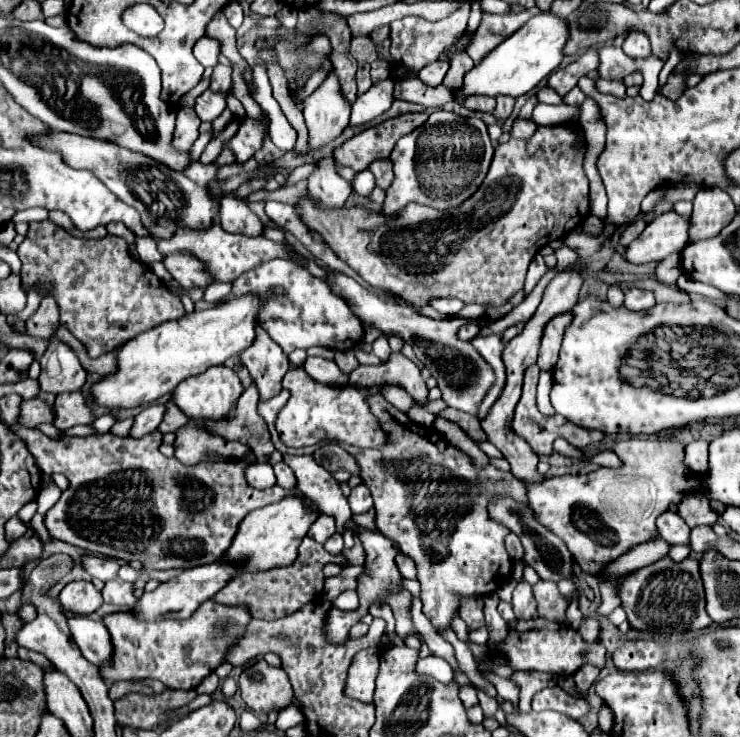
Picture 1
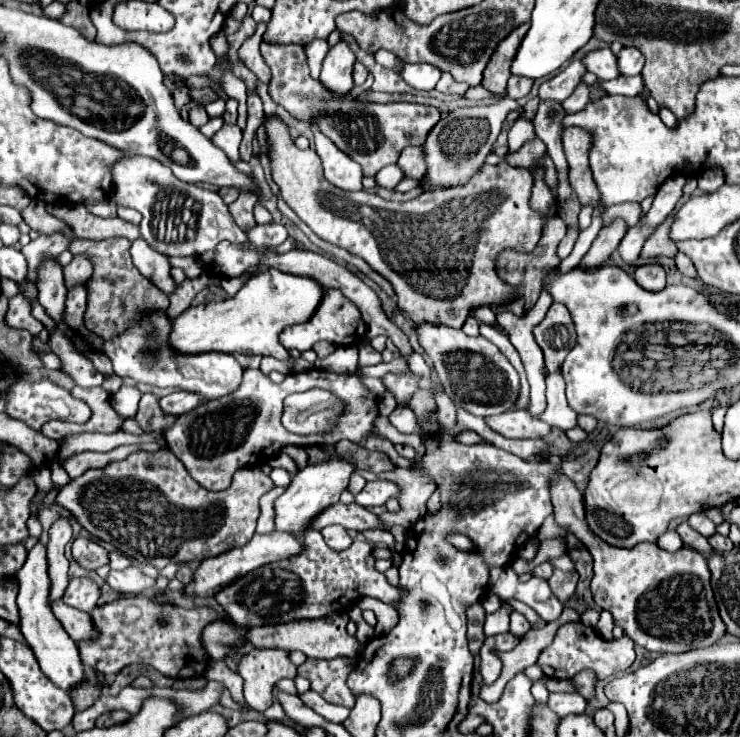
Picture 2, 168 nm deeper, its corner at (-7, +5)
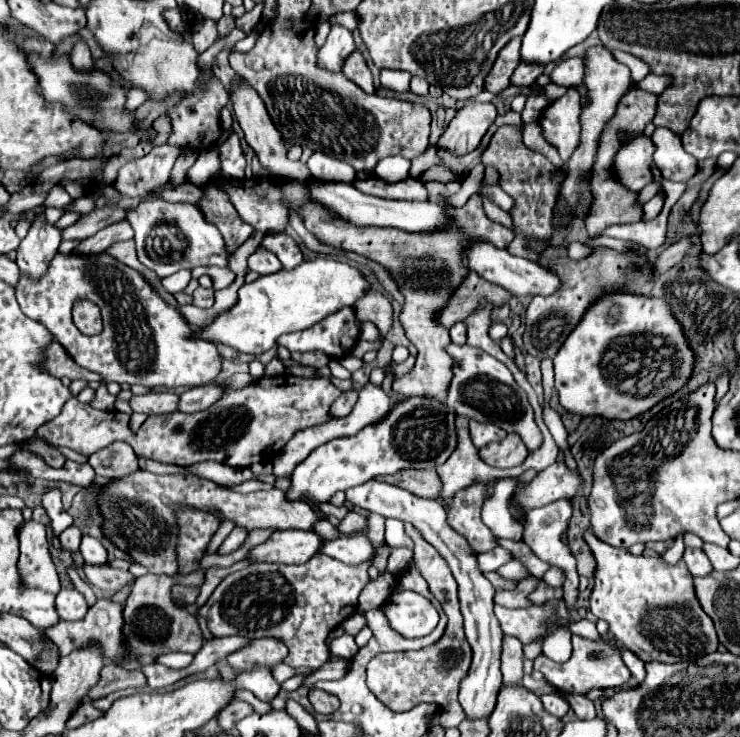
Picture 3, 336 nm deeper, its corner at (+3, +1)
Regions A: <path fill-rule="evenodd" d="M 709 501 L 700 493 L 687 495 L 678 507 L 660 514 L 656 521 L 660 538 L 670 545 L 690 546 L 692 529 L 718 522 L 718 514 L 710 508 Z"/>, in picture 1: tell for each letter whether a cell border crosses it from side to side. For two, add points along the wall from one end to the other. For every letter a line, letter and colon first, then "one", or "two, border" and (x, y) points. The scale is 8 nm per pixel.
A: two, border (675, 508), (676, 513), (691, 529)

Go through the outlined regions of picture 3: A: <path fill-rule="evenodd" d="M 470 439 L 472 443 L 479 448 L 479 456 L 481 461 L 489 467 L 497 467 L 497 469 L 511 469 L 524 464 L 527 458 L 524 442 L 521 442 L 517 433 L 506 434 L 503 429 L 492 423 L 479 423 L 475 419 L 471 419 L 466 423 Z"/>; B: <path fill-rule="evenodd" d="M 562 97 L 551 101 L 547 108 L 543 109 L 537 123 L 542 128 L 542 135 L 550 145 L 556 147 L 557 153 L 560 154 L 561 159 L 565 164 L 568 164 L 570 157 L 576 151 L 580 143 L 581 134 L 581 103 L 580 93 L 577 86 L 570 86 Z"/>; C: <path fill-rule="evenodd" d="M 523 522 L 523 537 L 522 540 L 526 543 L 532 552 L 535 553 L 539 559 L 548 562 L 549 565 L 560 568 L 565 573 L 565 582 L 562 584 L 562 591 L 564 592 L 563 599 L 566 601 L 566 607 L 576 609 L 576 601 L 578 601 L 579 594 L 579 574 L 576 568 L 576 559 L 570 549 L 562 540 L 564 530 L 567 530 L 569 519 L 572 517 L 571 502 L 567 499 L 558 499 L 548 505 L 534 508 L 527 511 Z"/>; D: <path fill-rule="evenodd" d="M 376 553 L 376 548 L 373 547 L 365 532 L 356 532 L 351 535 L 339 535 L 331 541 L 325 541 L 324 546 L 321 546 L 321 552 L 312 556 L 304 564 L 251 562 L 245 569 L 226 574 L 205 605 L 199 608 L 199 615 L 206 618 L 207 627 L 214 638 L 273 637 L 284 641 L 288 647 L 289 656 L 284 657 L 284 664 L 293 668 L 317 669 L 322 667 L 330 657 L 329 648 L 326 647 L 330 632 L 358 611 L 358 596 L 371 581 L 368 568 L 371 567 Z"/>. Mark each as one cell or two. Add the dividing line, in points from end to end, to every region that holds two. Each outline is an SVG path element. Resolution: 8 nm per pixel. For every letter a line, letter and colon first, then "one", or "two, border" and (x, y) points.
A: two, border (507, 434), (493, 440), (479, 448)
B: one
C: one
D: two, border (320, 552), (341, 560), (346, 564), (370, 562)

